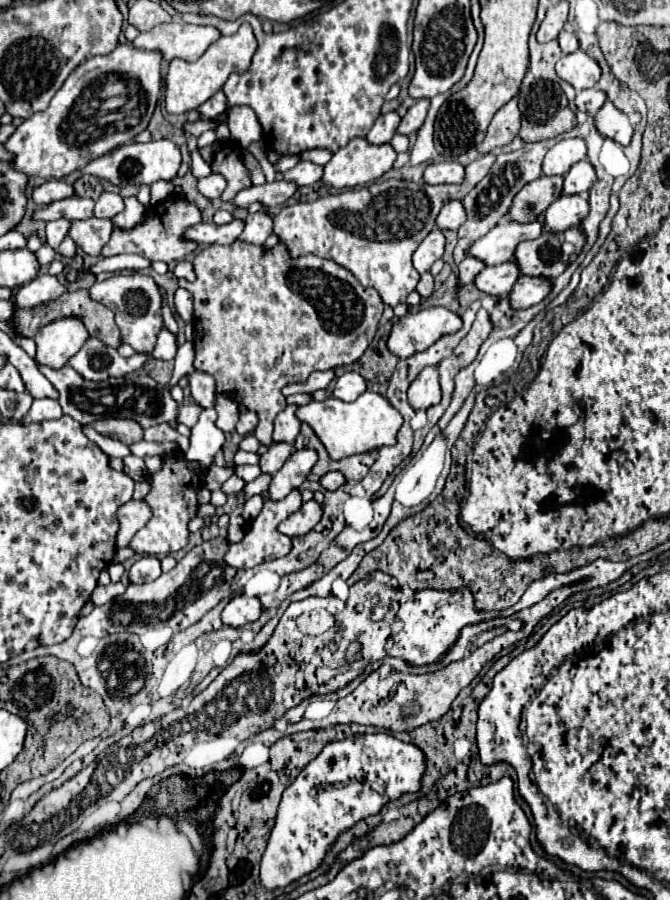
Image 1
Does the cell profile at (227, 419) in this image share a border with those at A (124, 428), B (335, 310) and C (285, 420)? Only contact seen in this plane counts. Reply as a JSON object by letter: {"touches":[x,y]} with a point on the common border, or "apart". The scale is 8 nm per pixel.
{"A":"apart","B":{"touches":[235,400]},"C":"apart"}

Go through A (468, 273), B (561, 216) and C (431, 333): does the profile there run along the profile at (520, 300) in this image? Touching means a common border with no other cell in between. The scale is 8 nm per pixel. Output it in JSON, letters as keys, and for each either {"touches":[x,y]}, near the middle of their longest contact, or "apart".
{"A":"apart","B":"apart","C":"apart"}

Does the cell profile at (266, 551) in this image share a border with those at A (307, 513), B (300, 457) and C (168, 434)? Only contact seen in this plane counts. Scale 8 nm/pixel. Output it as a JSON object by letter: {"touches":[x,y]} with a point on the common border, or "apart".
{"A":{"touches":[284,520]},"B":{"touches":[281,498]},"C":"apart"}

